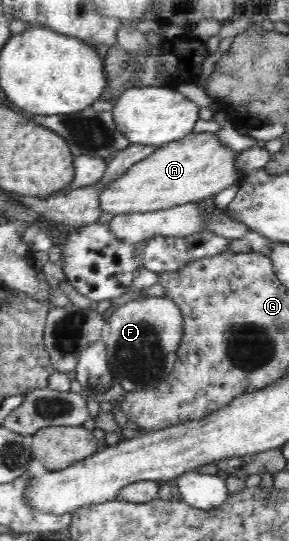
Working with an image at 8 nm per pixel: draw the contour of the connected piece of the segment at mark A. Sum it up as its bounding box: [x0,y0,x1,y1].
[99,131,237,216]

